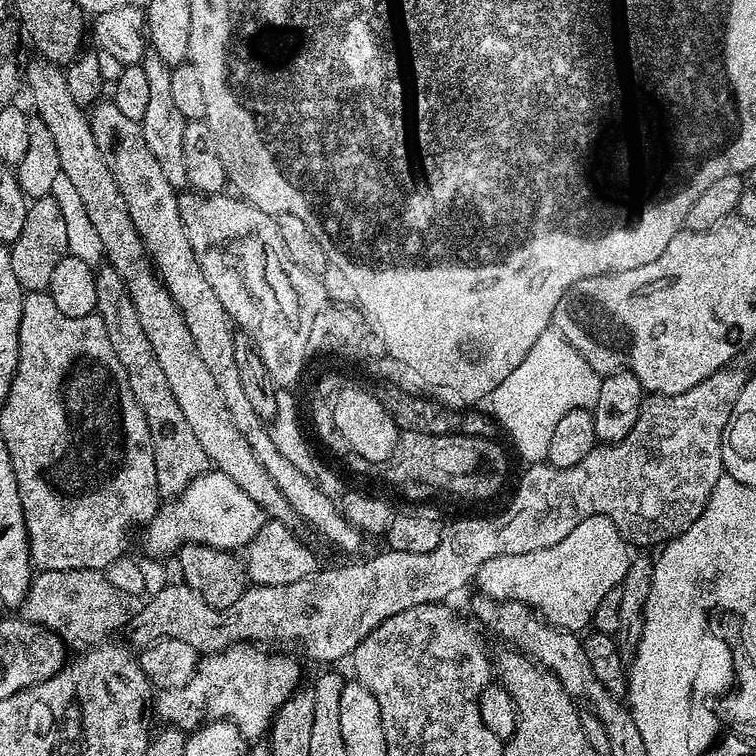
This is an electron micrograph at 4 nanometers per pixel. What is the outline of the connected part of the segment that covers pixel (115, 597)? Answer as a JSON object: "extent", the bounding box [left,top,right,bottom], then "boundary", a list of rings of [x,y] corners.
{"extent":[22,571,141,645],"boundary":[[[37,571],[22,605],[23,619],[49,628],[64,639],[65,645],[100,644],[116,631],[127,629],[130,618],[140,609],[141,597],[131,596],[113,586],[103,571]]]}

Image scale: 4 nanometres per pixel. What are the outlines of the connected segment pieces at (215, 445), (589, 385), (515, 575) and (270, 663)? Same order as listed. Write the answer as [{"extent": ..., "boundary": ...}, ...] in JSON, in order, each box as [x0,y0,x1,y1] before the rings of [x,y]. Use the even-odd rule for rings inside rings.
[{"extent":[26,59,298,526],"boundary":[[[35,59],[26,64],[26,92],[28,88],[32,95],[35,115],[46,122],[46,128],[54,138],[60,171],[71,179],[78,190],[90,224],[100,239],[103,259],[111,268],[118,270],[134,302],[134,310],[138,310],[138,322],[142,322],[142,330],[146,330],[146,338],[150,338],[158,366],[162,366],[162,374],[166,374],[166,382],[170,382],[170,394],[174,394],[174,402],[178,402],[186,423],[190,425],[190,430],[194,430],[194,438],[198,438],[202,450],[206,450],[209,465],[215,471],[234,478],[235,484],[263,508],[265,517],[280,520],[289,526],[295,525],[298,520],[296,512],[290,502],[282,498],[282,490],[274,486],[274,478],[266,474],[262,462],[254,456],[254,450],[250,450],[250,442],[242,438],[242,430],[234,426],[234,418],[230,418],[230,410],[226,410],[218,385],[210,375],[210,369],[203,364],[198,346],[194,346],[194,338],[186,327],[182,310],[178,310],[174,298],[152,267],[148,251],[144,249],[142,238],[134,226],[134,218],[130,218],[130,210],[126,210],[126,198],[122,198],[122,190],[118,190],[118,182],[114,182],[114,174],[110,174],[110,166],[106,166],[106,158],[102,158],[102,150],[98,150],[98,142],[94,142],[89,113],[70,95],[65,69],[46,59]]]},{"extent":[490,330,601,466],"boundary":[[[549,330],[538,334],[538,342],[530,346],[530,354],[526,354],[502,386],[492,392],[490,412],[502,432],[504,428],[505,434],[512,439],[517,454],[525,460],[523,463],[528,466],[538,464],[546,457],[550,434],[554,434],[554,426],[558,426],[559,420],[569,410],[595,405],[601,379],[590,362],[586,362],[560,332]]]},{"extent":[474,522,628,634],"boundary":[[[585,522],[574,526],[552,548],[530,554],[502,554],[482,562],[474,584],[483,595],[495,600],[520,600],[554,627],[580,634],[592,624],[598,602],[624,581],[628,551],[628,541],[612,523]]]},{"extent":[154,642,302,741],"boundary":[[[249,642],[235,644],[233,648],[228,648],[225,652],[205,655],[197,663],[194,674],[190,678],[190,682],[186,682],[186,686],[165,688],[155,697],[154,708],[156,704],[157,718],[164,720],[160,722],[165,725],[181,730],[195,730],[210,720],[229,720],[244,735],[245,740],[259,741],[271,729],[272,717],[282,706],[282,702],[286,702],[286,698],[290,698],[302,684],[299,662],[292,656],[283,656],[280,652],[283,651],[268,651]]]}]

